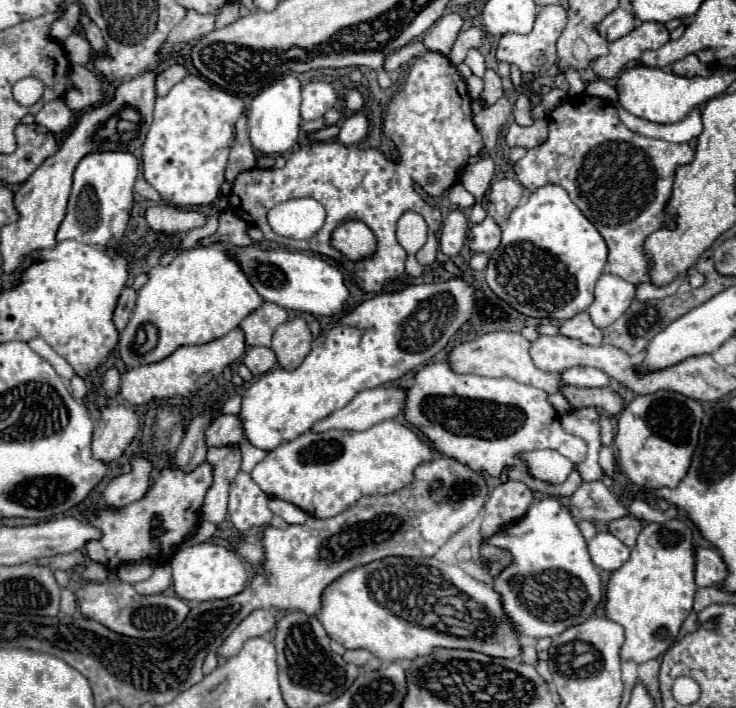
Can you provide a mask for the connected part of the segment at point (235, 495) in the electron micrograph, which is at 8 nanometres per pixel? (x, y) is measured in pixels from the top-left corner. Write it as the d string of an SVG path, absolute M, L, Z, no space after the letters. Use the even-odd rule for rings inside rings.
M248 473L236 475L230 487L228 511L238 533L246 533L252 527L262 527L272 521L266 493L262 493Z

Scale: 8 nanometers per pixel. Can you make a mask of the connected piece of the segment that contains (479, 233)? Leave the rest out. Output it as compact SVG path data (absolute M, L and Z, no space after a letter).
M488 215L482 223L472 225L468 231L468 243L474 253L492 253L500 245L502 229L500 225Z

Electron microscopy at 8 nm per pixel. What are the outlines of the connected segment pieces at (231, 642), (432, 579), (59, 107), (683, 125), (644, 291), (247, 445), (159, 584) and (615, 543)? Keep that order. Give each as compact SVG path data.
M256 609L252 611L232 633L230 637L222 643L222 647L218 649L218 655L224 659L230 659L234 655L238 655L238 651L242 649L242 645L250 639L250 637L262 637L266 633L270 633L274 629L274 615L272 611L266 609Z
M384 557L346 571L322 593L322 607L316 615L326 633L346 649L370 649L382 661L414 659L434 647L474 649L492 657L516 657L520 653L518 633L506 619L500 595L486 583L470 577L460 567L446 565L434 557L406 559Z
M64 99L46 101L44 107L40 109L40 113L36 115L36 123L44 125L52 133L62 133L64 129L68 129L70 127L70 119L72 119L72 111L64 103Z
M612 103L618 111L618 117L622 119L622 123L644 137L654 137L654 139L664 139L664 141L672 141L672 143L688 143L690 139L698 137L702 133L702 121L700 121L700 109L694 107L682 121L678 123L652 123L646 119L640 119L632 113L628 113L620 103Z
M684 275L678 277L674 283L670 283L670 285L666 285L666 287L656 287L656 285L652 285L652 283L640 283L640 285L636 287L636 299L638 299L638 301L648 301L648 299L662 299L662 297L674 295L676 289L678 289L678 285L682 283L682 279L684 279Z
M248 439L240 443L240 451L242 451L242 471L248 471L248 473L254 469L256 463L260 463L268 455L268 451L254 447Z
M162 563L154 569L152 577L146 579L146 581L140 581L140 583L134 583L134 589L140 593L140 595L154 595L154 593L162 593L166 591L166 587L170 585L172 581L172 569L168 563Z
M598 533L594 539L590 539L588 553L592 563L604 571L620 569L630 557L630 549L610 533Z

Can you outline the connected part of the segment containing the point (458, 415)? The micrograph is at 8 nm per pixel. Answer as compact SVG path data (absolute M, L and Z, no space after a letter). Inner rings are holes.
M440 361L440 363L430 363L424 365L414 379L414 385L408 387L406 391L406 399L404 399L404 417L408 423L412 423L424 437L428 437L434 445L434 449L446 457L452 457L456 461L460 461L462 465L470 467L476 473L486 471L492 477L500 477L504 469L508 471L508 477L512 481L522 481L526 483L532 491L540 491L544 495L550 497L570 497L582 483L580 475L574 471L570 473L570 477L560 483L560 485L550 485L544 481L536 481L532 479L522 461L516 459L516 453L524 451L524 449L556 449L560 455L568 457L570 461L578 463L586 457L586 441L568 435L558 419L558 413L552 411L552 405L548 403L548 393L542 389L536 389L532 385L524 385L518 383L514 379L502 377L502 379L490 379L490 377L480 377L480 375L458 375L450 369L448 363Z

